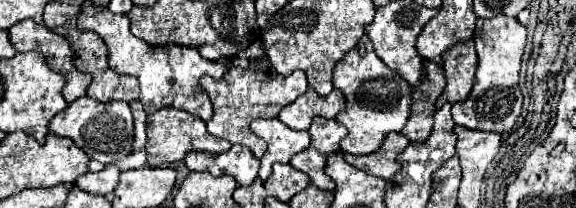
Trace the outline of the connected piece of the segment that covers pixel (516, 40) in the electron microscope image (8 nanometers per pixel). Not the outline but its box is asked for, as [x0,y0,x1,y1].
[451,16,527,132]

